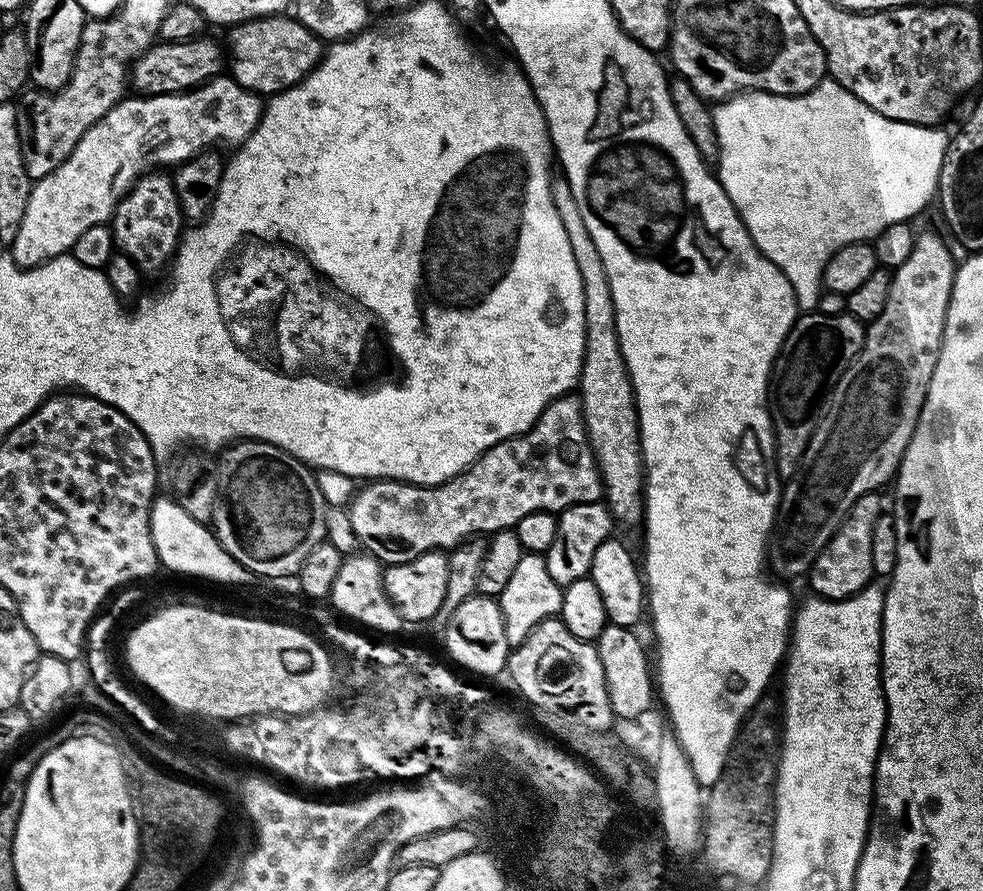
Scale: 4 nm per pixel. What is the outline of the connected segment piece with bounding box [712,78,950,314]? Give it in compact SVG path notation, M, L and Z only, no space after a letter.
M831 78L825 79L814 91L808 92L804 96L775 96L769 92L744 90L717 103L712 117L716 123L718 142L720 143L719 182L726 190L732 205L738 210L742 222L748 227L750 238L756 243L760 253L770 262L774 262L774 266L778 266L778 270L782 270L782 274L786 274L786 278L794 290L796 307L804 314L813 311L819 305L824 267L835 252L842 250L842 246L871 241L890 226L911 221L911 216L918 215L931 200L933 203L939 186L943 156L946 154L950 139L949 133L943 132L943 127L898 122L870 110L870 106L866 106L858 98L854 98L854 94L847 92L842 85L837 84Z

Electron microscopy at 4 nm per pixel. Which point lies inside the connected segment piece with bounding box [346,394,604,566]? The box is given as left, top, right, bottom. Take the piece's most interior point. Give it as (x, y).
(550, 467)

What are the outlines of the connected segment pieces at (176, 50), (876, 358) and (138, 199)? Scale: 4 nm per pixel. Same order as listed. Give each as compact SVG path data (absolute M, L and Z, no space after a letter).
M201 34L196 37L194 40L183 40L181 44L178 42L170 42L169 40L163 42L157 42L152 45L148 51L142 53L140 56L136 57L134 63L130 68L130 84L133 89L137 88L137 93L143 94L144 96L174 96L177 94L187 94L192 91L194 88L201 88L203 84L208 83L208 81L213 80L216 76L221 75L225 71L226 68L226 48L223 43L220 44L216 40L211 40L208 37L208 34Z
M924 232L916 236L910 258L906 258L906 262L902 262L902 266L891 273L892 281L882 314L878 314L878 318L867 325L864 345L849 368L840 375L840 381L831 389L830 399L814 434L798 461L796 480L783 485L776 518L778 530L773 531L766 553L767 563L777 577L803 577L826 542L830 542L836 527L843 522L854 502L858 502L862 494L883 489L883 484L887 480L889 483L900 471L900 463L910 438L916 433L916 423L920 420L920 411L930 390L930 378L934 378L934 366L938 366L946 310L950 306L957 267L957 261L952 261L947 242L936 232Z
M148 170L141 175L140 179L132 185L132 189L123 200L116 203L116 208L112 211L112 219L110 227L112 229L112 242L118 249L119 255L128 256L140 269L141 273L160 272L169 267L172 263L173 256L176 255L176 249L180 246L180 238L182 235L182 213L180 203L178 202L178 194L176 193L176 185L173 177L168 176L164 170Z

